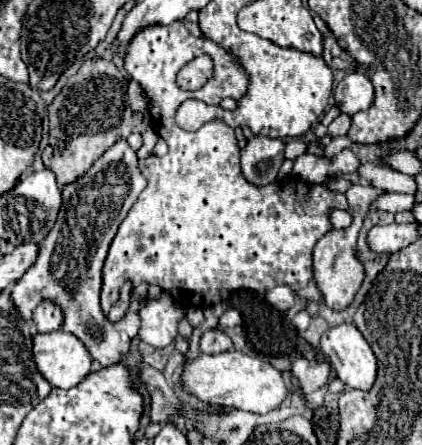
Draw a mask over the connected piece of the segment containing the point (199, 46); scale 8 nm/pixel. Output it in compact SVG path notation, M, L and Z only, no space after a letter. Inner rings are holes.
M174 22L170 26L148 26L140 30L126 48L124 66L128 76L142 86L148 98L148 110L152 114L152 128L168 142L168 154L162 158L148 156L146 160L138 162L138 168L148 180L148 186L140 192L110 246L104 264L106 278L102 284L102 310L108 314L110 306L118 298L118 286L124 280L132 280L134 284L140 284L142 280L156 284L186 308L192 304L210 308L234 290L264 292L280 284L288 284L294 292L304 288L312 278L312 248L318 238L322 238L332 228L328 220L330 208L348 210L346 196L330 192L322 184L308 184L302 180L254 186L246 182L240 172L240 148L234 136L234 128L222 120L212 120L196 132L186 132L174 122L178 104L188 98L196 98L206 104L220 104L226 96L242 98L248 90L248 74L244 66L240 66L238 58L212 40L192 36L182 22ZM200 54L212 56L214 76L200 90L186 92L178 88L176 74L182 66Z

